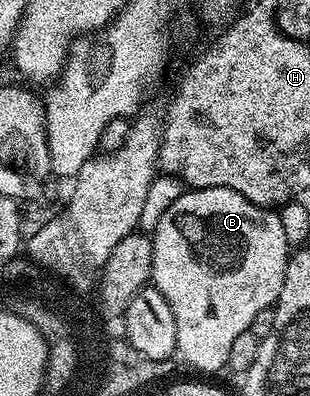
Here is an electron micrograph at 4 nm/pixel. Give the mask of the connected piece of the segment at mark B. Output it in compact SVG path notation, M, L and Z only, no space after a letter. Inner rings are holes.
M195 188L182 191L175 202L163 213L163 218L155 226L151 234L153 242L153 275L151 277L152 287L167 298L167 306L171 306L171 314L175 314L175 330L177 331L177 352L193 368L198 368L198 373L209 374L205 372L217 372L220 368L224 369L229 362L231 354L231 345L239 334L248 332L255 314L260 314L262 310L274 307L279 298L279 290L283 290L283 278L287 274L287 262L291 255L291 247L285 234L283 234L283 224L279 215L274 209L264 208L239 194L230 188Z

